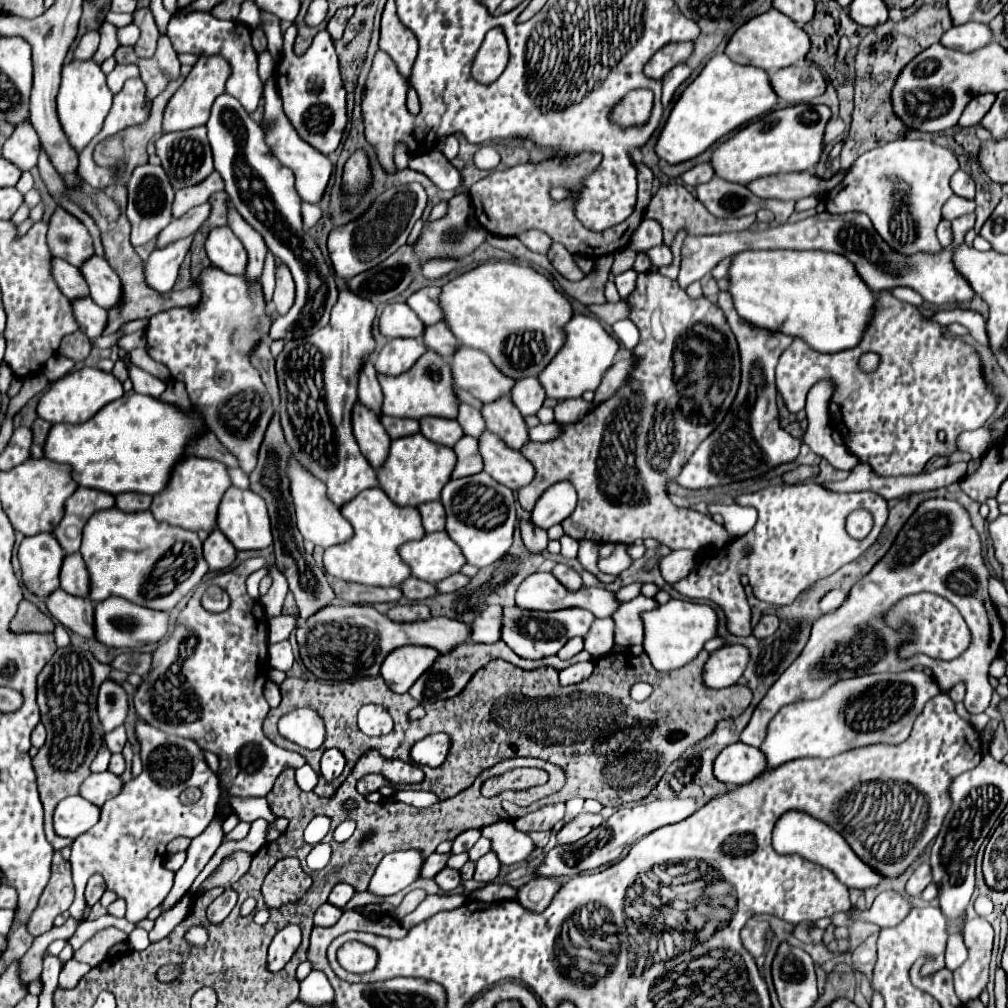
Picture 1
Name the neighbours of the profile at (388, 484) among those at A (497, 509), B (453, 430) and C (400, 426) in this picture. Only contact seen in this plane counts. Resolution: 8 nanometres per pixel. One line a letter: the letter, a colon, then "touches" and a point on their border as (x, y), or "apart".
A: touches (443, 487)
B: touches (435, 442)
C: touches (406, 436)

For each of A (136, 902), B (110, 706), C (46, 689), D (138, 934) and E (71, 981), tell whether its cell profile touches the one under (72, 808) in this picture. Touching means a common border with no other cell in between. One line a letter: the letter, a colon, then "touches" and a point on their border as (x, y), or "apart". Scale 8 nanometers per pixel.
A: touches (99, 814)
B: apart
C: touches (52, 817)
D: apart
E: apart

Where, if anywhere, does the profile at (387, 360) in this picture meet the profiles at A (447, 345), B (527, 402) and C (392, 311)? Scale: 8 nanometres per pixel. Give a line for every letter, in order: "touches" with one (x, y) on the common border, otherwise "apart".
A: touches (423, 342)
B: apart
C: touches (405, 337)

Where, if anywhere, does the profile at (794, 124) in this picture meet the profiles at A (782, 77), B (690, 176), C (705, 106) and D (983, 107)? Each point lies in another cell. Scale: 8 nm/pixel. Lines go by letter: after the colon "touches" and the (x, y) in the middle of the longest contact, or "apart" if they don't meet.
A: touches (801, 102)
B: touches (712, 167)
C: touches (742, 126)
D: apart

